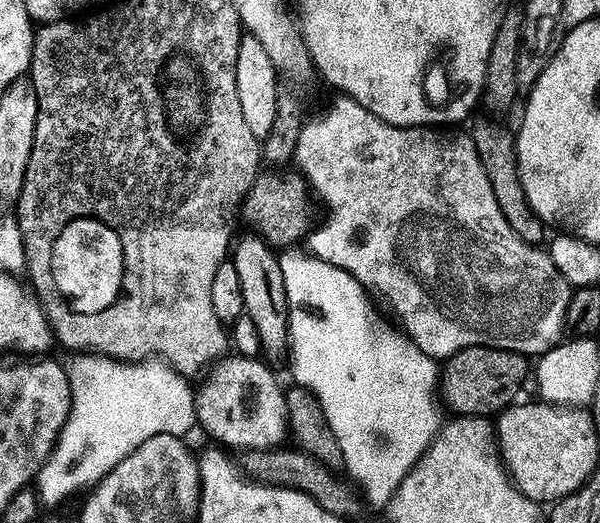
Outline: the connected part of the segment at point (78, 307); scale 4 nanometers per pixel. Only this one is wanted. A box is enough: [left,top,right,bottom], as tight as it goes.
[50,225,124,318]

